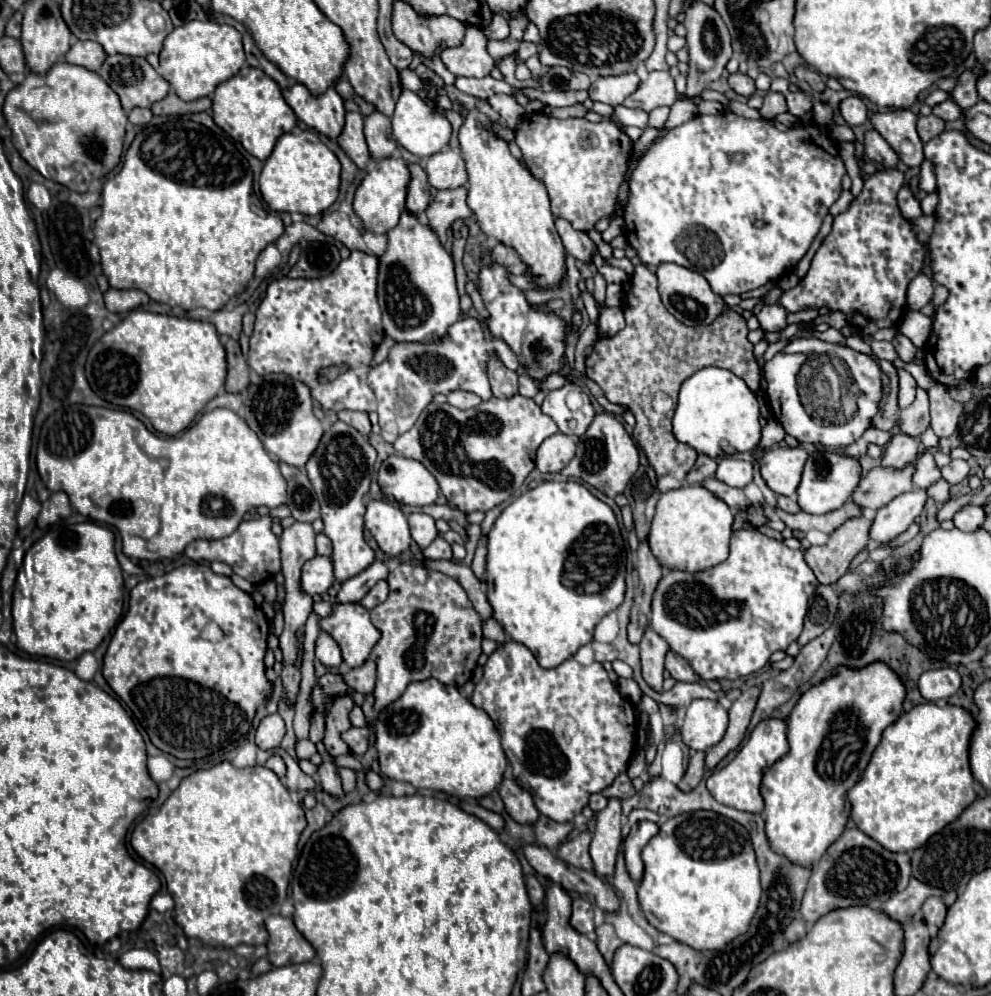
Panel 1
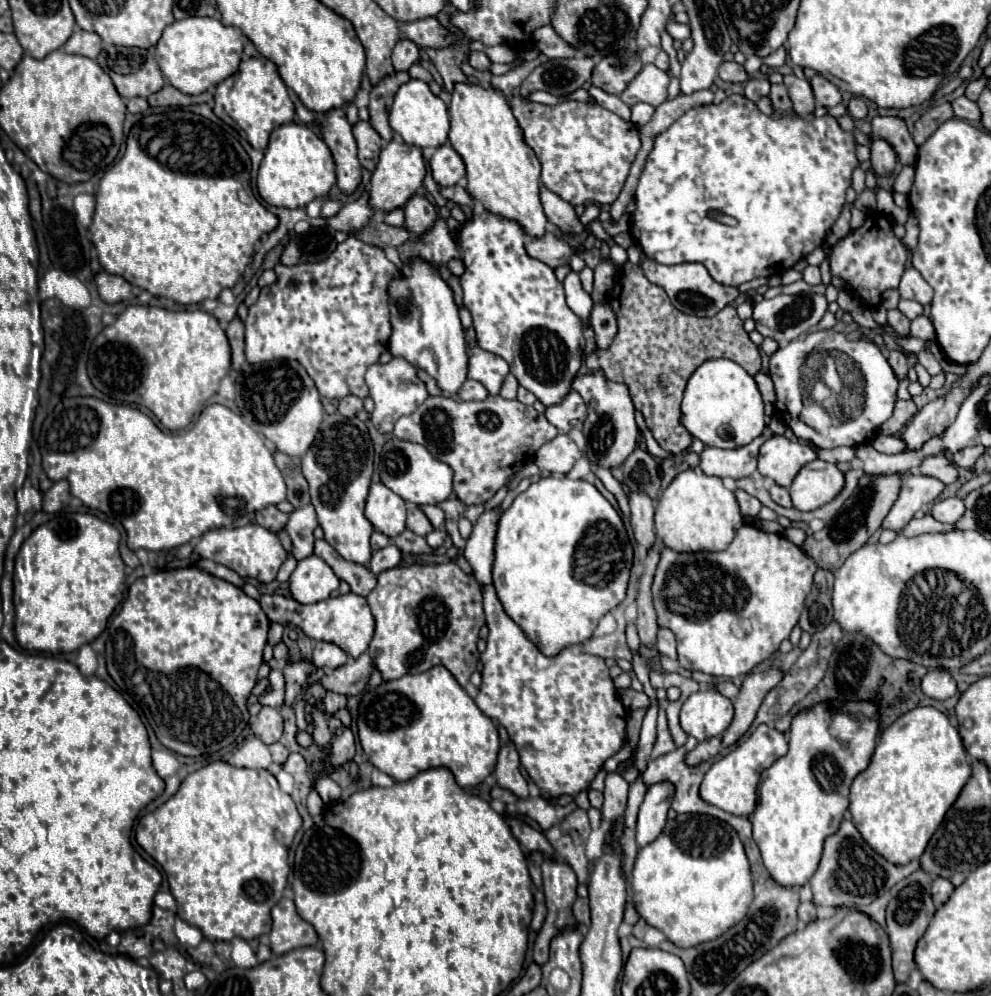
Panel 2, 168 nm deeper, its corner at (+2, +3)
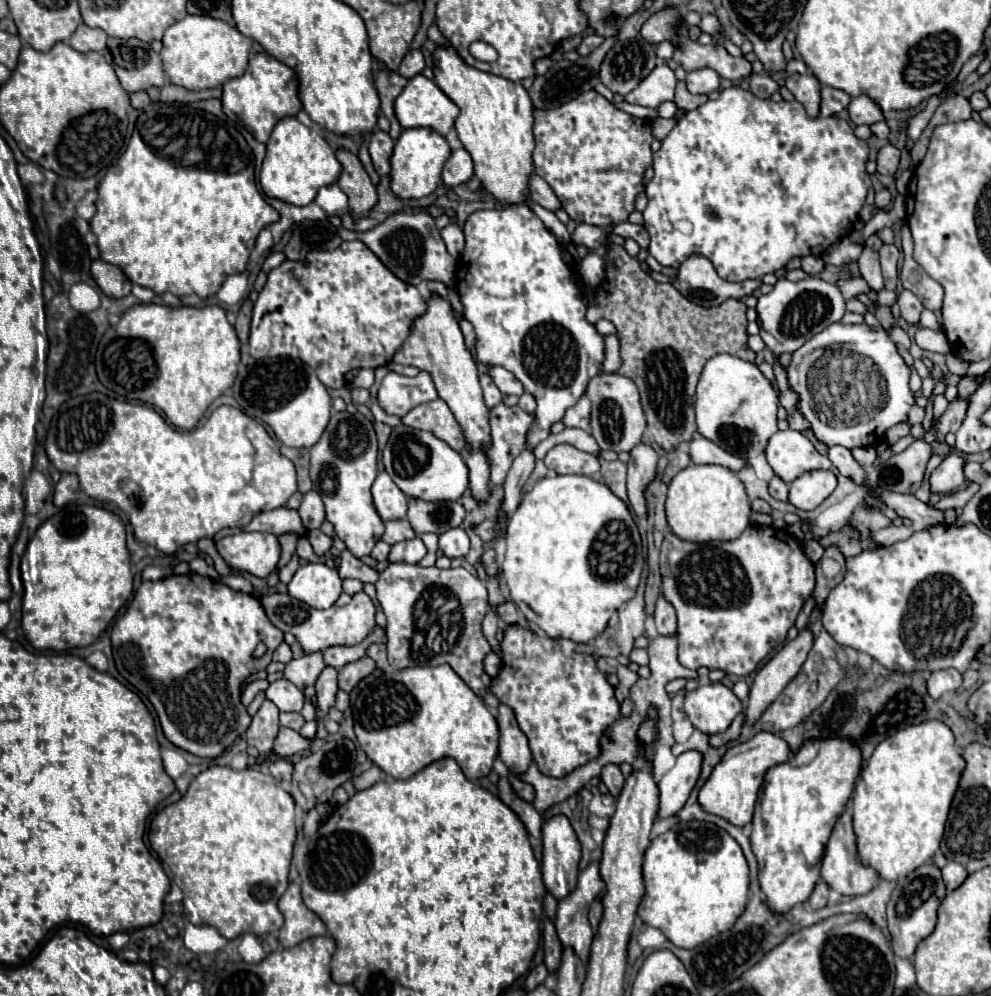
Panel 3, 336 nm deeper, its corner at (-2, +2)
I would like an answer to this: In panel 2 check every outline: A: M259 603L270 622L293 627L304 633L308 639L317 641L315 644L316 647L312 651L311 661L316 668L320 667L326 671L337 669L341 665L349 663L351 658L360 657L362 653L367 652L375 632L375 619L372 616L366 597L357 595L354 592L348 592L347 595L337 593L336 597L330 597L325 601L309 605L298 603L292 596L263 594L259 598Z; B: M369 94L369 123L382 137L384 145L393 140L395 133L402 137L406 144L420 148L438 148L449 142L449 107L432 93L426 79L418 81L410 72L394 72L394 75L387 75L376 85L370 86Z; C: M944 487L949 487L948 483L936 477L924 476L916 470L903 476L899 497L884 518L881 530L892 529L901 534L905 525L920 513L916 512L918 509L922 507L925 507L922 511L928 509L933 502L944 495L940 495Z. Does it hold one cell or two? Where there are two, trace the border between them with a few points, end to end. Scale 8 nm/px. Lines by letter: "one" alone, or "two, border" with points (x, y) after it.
A: two, border (317, 641), (326, 640), (333, 642), (351, 657)
B: two, border (413, 76), (396, 90), (389, 108), (388, 124), (394, 133)
C: one

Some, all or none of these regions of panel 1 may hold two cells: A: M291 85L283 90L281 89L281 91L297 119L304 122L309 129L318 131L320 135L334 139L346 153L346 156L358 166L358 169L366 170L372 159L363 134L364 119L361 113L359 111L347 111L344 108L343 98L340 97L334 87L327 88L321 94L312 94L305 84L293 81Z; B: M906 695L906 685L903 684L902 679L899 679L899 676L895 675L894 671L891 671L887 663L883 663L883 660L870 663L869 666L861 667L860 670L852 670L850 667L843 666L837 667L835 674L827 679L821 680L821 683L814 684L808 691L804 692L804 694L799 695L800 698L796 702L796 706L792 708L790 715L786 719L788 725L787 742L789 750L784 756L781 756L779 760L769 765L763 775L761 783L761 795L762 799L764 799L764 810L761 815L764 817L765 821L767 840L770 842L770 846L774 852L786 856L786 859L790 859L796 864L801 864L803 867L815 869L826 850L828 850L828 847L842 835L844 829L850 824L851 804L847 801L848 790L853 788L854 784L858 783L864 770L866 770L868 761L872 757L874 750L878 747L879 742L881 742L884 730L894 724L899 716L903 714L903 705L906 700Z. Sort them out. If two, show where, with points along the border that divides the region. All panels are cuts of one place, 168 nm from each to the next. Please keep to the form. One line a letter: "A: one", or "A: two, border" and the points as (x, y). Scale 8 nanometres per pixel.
A: two, border (347, 111), (344, 114), (342, 128), (335, 139)
B: one

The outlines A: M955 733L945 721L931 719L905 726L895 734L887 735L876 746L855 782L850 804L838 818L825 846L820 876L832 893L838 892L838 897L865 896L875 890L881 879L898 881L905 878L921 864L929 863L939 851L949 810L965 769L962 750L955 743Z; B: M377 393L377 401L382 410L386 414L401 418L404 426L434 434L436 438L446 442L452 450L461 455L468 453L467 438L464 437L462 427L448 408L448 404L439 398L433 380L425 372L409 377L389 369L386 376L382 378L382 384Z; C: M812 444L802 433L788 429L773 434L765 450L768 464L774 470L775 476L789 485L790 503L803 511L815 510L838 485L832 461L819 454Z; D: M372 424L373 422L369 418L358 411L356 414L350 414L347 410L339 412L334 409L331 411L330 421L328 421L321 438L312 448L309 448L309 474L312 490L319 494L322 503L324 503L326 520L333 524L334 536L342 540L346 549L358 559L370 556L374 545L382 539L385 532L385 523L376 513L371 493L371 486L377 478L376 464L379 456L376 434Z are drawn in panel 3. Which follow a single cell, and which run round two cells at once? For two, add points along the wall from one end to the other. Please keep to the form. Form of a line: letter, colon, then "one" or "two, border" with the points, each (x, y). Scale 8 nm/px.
A: two, border (849, 804), (859, 859), (867, 865), (871, 865), (880, 879)
B: two, border (438, 397), (414, 406), (401, 418)
C: two, border (832, 469), (811, 469), (802, 473), (789, 485)
D: one

